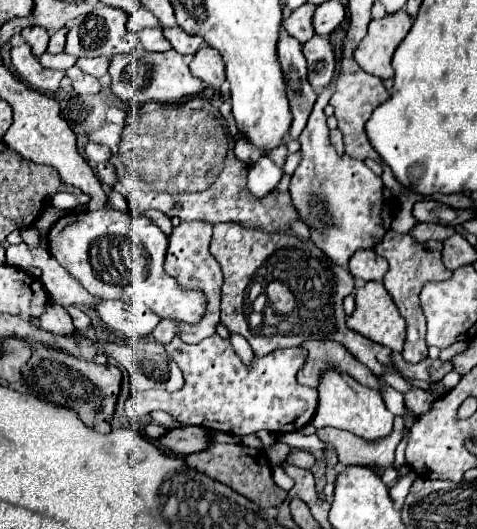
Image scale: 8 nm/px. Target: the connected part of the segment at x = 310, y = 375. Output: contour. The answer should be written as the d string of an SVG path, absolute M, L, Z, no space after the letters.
M307 340L301 346L309 350L309 358L307 358L305 366L301 368L301 372L297 374L299 384L317 388L319 380L321 380L321 372L341 370L341 372L351 374L359 384L371 386L381 392L381 380L363 362L359 362L355 356L351 356L351 352L347 352L347 348L343 348L339 342Z

